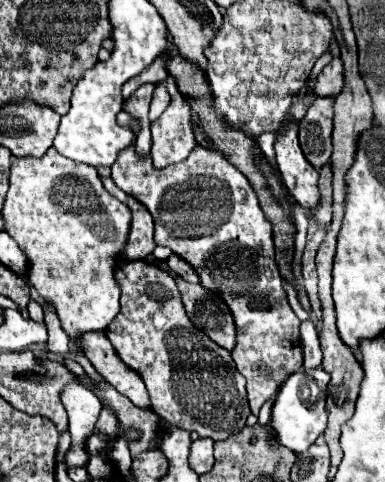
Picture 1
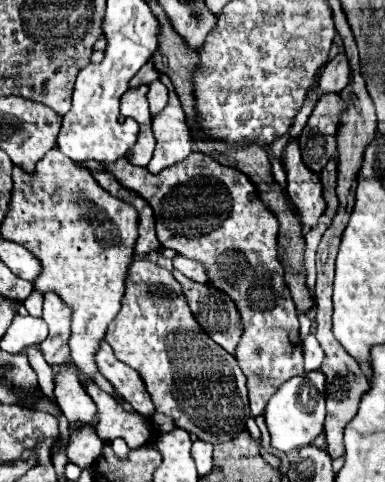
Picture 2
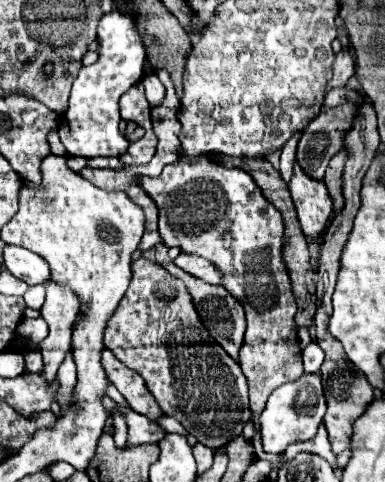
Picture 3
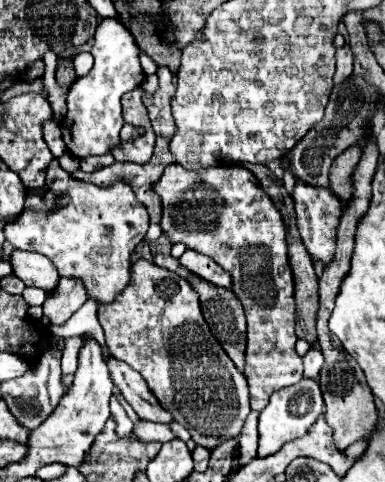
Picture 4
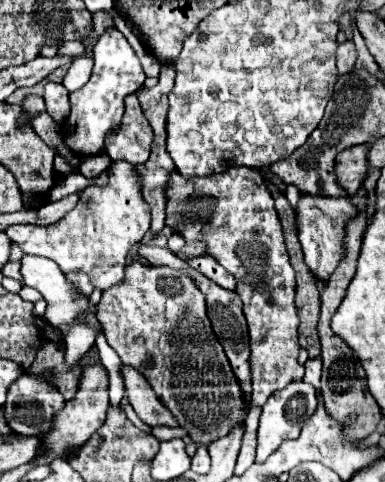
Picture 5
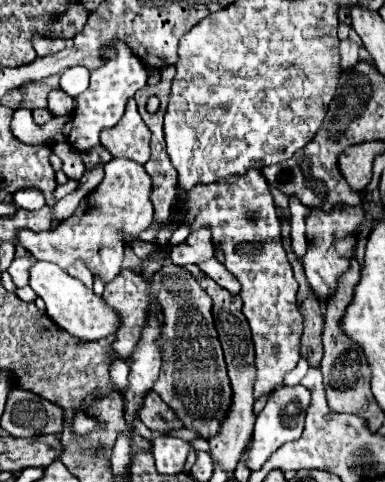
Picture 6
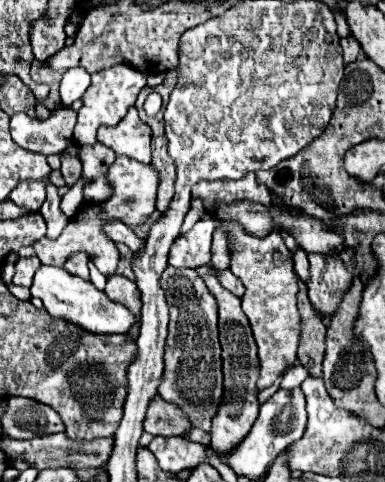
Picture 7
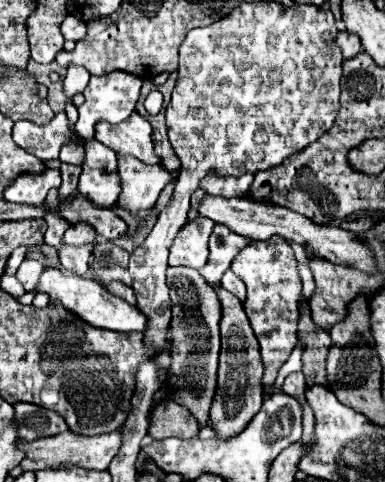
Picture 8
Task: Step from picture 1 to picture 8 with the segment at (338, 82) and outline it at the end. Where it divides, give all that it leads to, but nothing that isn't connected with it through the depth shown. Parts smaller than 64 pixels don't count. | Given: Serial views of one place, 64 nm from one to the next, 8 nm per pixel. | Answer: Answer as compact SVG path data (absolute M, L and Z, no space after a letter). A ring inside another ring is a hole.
M338 32L338 46L344 54L344 60L348 58L354 58L362 52L362 44L360 44L360 38L358 36L352 36L350 32Z

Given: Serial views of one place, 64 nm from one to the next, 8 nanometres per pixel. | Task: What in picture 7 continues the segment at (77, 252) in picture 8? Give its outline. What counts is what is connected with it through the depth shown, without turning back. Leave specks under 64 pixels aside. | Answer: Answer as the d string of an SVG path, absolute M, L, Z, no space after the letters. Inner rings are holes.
M76 254L76 256L66 264L66 270L68 270L72 276L80 276L80 278L84 278L84 280L90 280L90 274L88 274L88 256Z

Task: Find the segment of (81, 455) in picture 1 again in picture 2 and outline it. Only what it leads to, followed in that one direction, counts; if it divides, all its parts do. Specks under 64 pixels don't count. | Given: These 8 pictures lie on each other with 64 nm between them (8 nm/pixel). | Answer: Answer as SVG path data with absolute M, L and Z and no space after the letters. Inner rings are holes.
M60 368L54 376L54 396L72 428L90 424L96 416L96 402L82 388L72 368Z

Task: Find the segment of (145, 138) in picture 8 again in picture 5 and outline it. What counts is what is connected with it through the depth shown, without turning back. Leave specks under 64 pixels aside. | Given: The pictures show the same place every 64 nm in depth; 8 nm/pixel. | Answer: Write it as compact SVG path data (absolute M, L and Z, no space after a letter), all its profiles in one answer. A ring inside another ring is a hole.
M128 94L120 132L108 140L108 156L112 156L114 162L124 160L130 164L144 164L150 156L152 140L152 128L140 108L136 94Z

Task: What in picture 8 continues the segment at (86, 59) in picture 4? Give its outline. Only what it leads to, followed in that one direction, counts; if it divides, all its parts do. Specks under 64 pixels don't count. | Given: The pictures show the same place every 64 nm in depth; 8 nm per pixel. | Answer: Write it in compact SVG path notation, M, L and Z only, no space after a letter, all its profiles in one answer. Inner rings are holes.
M70 66L64 78L64 94L68 94L68 100L72 100L76 94L82 94L88 86L90 74L80 66Z

